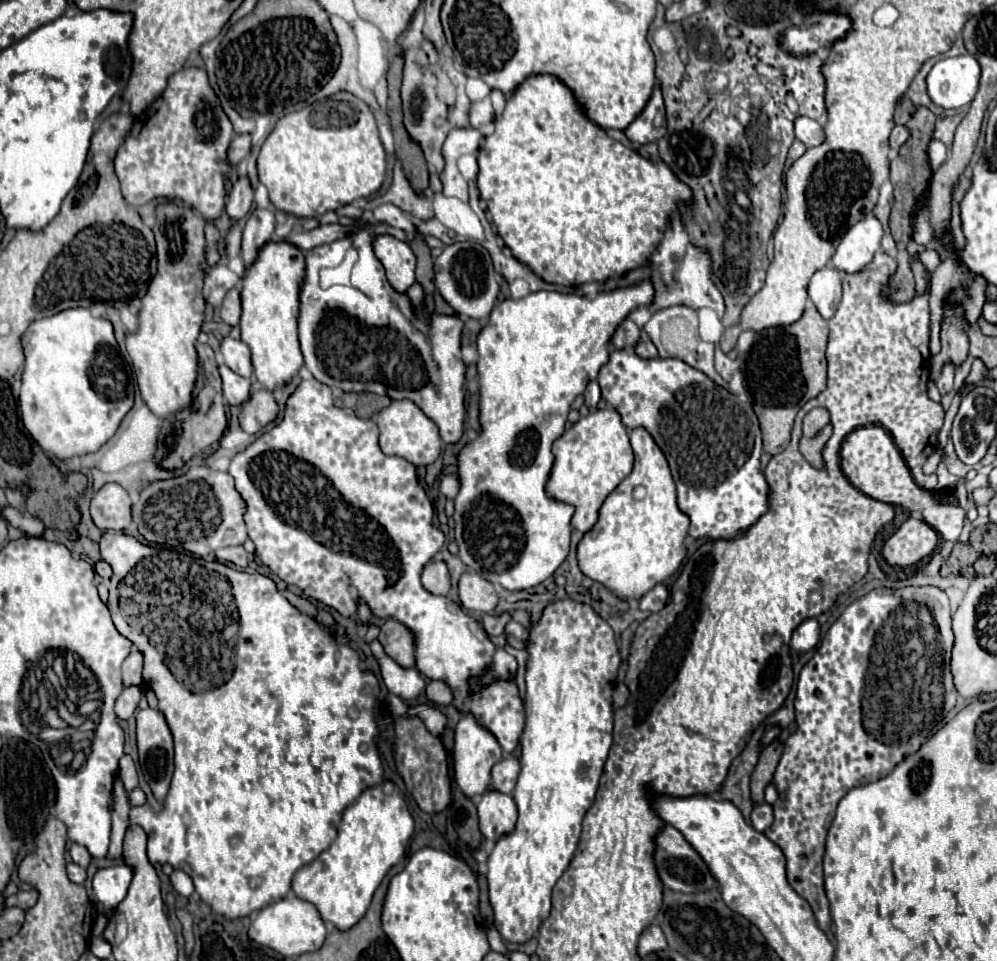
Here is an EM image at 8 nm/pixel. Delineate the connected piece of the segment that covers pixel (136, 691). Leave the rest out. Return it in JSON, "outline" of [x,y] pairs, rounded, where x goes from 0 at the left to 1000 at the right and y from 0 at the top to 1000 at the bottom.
{"outline":[[[137,713],[125,715],[123,721],[119,723],[117,732],[115,732],[115,742],[117,742],[117,746],[119,746],[119,748],[129,748],[129,746],[135,742],[141,723],[143,723],[141,715],[137,715]]]}

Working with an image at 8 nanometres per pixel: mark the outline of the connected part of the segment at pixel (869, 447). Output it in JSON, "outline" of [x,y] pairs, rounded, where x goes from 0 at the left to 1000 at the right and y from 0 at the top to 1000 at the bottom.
{"outline":[[[874,442],[858,446],[844,465],[844,488],[850,494],[850,498],[868,515],[922,534],[924,540],[942,555],[944,563],[958,563],[962,559],[966,550],[968,532],[962,525],[946,523],[936,511],[930,511],[916,501],[902,467],[898,465],[894,453],[886,444]]]}

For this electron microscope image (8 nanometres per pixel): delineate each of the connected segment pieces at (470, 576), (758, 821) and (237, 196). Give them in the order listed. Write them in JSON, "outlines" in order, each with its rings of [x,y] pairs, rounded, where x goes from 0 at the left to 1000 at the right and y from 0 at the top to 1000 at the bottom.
{"outlines":[[[[464,596],[460,602],[460,621],[468,636],[490,638],[498,630],[496,611],[478,596]]],[[[757,836],[753,844],[753,858],[759,865],[767,865],[775,856],[775,840],[771,836]]],[[[242,182],[236,190],[234,190],[234,197],[228,205],[228,222],[234,230],[246,226],[252,217],[252,211],[254,211],[254,195],[252,195],[252,188],[248,182]]]]}

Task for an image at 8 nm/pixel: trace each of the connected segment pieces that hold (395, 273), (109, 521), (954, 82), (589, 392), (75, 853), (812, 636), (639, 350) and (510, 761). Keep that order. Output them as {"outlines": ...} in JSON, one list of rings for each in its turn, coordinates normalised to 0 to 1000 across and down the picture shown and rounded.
{"outlines":[[[[376,245],[374,261],[386,278],[394,301],[406,305],[416,292],[416,265],[412,257],[394,245]]],[[[107,503],[91,521],[93,544],[101,553],[123,553],[131,546],[131,519],[127,511],[117,503]]],[[[960,57],[940,63],[930,82],[930,99],[944,113],[962,113],[972,109],[982,88],[982,66],[976,57]]],[[[593,396],[591,401],[589,401],[589,405],[587,405],[587,421],[591,424],[591,426],[597,426],[599,424],[599,419],[601,419],[601,415],[603,415],[603,409],[601,409],[601,401],[599,401],[599,396]]],[[[73,877],[73,881],[71,881],[71,892],[73,892],[73,896],[77,898],[77,900],[81,900],[81,902],[89,902],[89,898],[91,898],[91,890],[89,890],[89,886],[83,881],[83,879],[77,879],[77,877]]],[[[807,644],[795,657],[795,663],[791,667],[791,673],[793,673],[793,677],[807,680],[807,677],[815,675],[819,669],[821,669],[821,648],[817,644]]],[[[647,344],[643,347],[643,353],[641,353],[641,355],[639,355],[639,359],[637,359],[637,367],[639,367],[641,371],[645,371],[645,374],[659,371],[659,363],[657,363],[657,359],[653,357],[653,353],[649,351],[649,347],[647,347]]],[[[507,788],[503,790],[496,798],[494,798],[494,821],[503,823],[503,825],[513,825],[515,819],[517,819],[517,813],[519,813],[519,806],[521,806],[521,792],[519,788]]]]}

